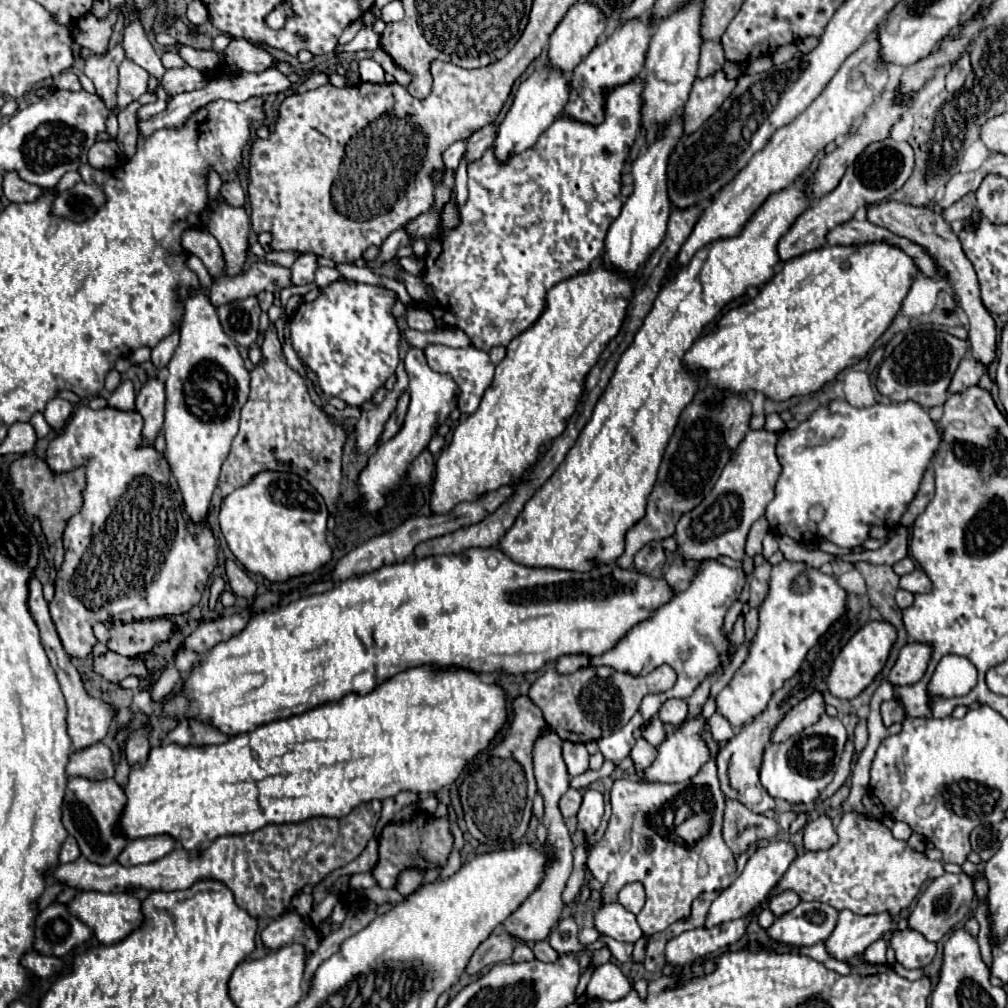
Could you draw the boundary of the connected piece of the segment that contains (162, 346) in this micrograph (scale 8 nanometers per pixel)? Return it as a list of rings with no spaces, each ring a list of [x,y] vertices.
[[[179,332],[167,336],[165,340],[161,340],[153,350],[151,350],[151,362],[157,364],[157,368],[167,366],[167,360],[171,360],[173,352],[175,352],[175,344],[179,344]]]

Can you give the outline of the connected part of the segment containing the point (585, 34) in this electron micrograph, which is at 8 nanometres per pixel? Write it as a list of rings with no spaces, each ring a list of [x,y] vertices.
[[[577,2],[569,8],[565,18],[557,24],[557,28],[549,36],[549,50],[547,50],[547,64],[561,74],[569,74],[597,44],[597,36],[605,30],[607,18],[591,4]]]

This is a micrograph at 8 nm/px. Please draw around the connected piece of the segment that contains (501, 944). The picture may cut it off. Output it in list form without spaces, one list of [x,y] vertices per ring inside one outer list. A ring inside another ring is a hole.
[[[493,932],[485,942],[479,944],[479,948],[473,952],[465,972],[467,974],[477,974],[481,972],[483,968],[487,966],[493,966],[493,964],[499,964],[499,962],[505,962],[511,958],[513,950],[523,944],[521,938],[513,936],[513,934],[507,934],[507,932]]]

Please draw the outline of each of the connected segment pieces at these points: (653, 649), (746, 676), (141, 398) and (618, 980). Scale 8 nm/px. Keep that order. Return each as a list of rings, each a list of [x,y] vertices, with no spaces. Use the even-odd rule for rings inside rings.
[[[701,560],[691,580],[691,586],[683,592],[677,592],[667,604],[659,606],[647,620],[635,624],[609,652],[601,656],[593,656],[593,666],[611,666],[617,672],[627,672],[633,676],[651,672],[655,666],[669,664],[675,674],[677,682],[669,692],[661,696],[667,698],[689,698],[695,688],[709,676],[715,674],[721,664],[721,652],[727,652],[729,640],[723,634],[723,618],[729,606],[739,598],[747,578],[743,568],[727,568],[717,560]],[[699,636],[711,636],[715,646],[707,646]]]
[[[783,560],[771,570],[771,584],[765,602],[759,608],[759,628],[751,642],[751,652],[731,682],[715,698],[717,714],[729,720],[733,728],[749,724],[767,708],[775,690],[789,680],[805,660],[807,652],[829,630],[829,626],[845,614],[847,592],[837,584],[835,576],[823,574],[805,562]]]
[[[147,380],[135,400],[135,410],[143,418],[141,442],[145,446],[153,446],[157,434],[163,428],[163,400],[163,382],[159,380]]]
[[[607,962],[601,968],[597,968],[591,976],[591,982],[587,984],[587,996],[589,998],[599,998],[599,1000],[621,1000],[627,996],[631,990],[629,980],[623,976],[623,972]]]

